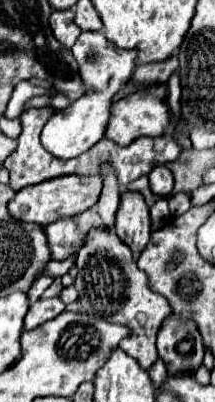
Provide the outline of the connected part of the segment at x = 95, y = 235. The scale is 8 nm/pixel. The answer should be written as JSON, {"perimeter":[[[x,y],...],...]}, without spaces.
{"perimeter":[[[91,229],[85,247],[81,247],[81,251],[77,253],[75,263],[79,273],[75,279],[75,289],[79,291],[79,303],[87,315],[93,315],[95,319],[105,319],[109,323],[125,325],[133,331],[129,339],[121,341],[121,349],[127,355],[133,355],[133,359],[145,371],[149,371],[151,365],[157,361],[157,331],[173,311],[163,295],[149,291],[145,273],[139,271],[133,253],[123,245],[125,243],[121,243],[121,239],[117,239],[113,231]]]}

